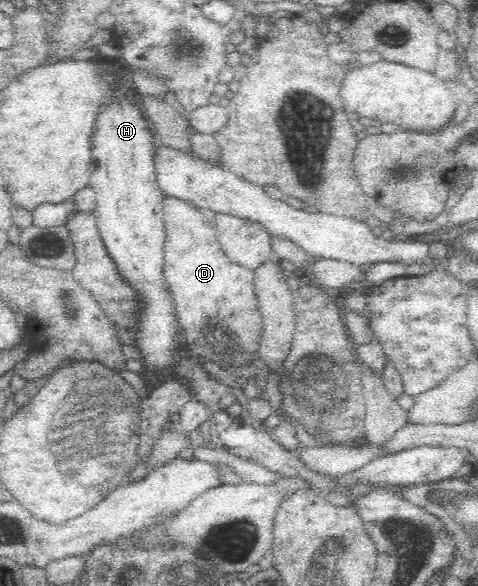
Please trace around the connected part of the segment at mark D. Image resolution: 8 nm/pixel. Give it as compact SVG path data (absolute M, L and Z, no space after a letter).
M168 196L163 202L162 212L164 220L162 287L170 292L179 333L187 346L199 355L201 362L213 361L218 366L223 365L221 369L224 370L228 367L240 369L252 365L252 361L261 359L259 347L265 332L257 296L256 273L232 263L228 256L224 255L217 240L214 224L201 211L193 209L189 203Z

